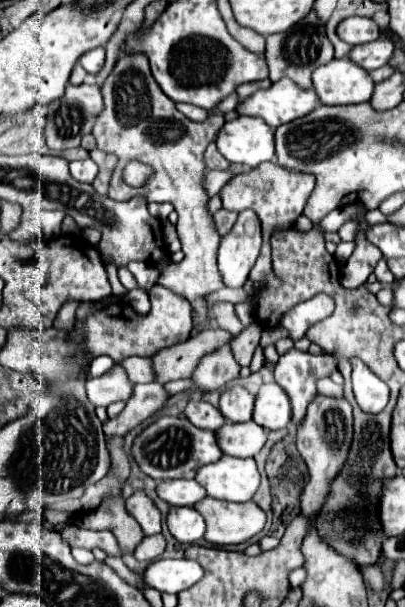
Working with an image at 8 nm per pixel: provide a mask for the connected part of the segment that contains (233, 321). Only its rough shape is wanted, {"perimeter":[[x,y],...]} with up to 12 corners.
{"perimeter":[[217,302],[211,311],[233,339],[245,329],[233,303]]}

